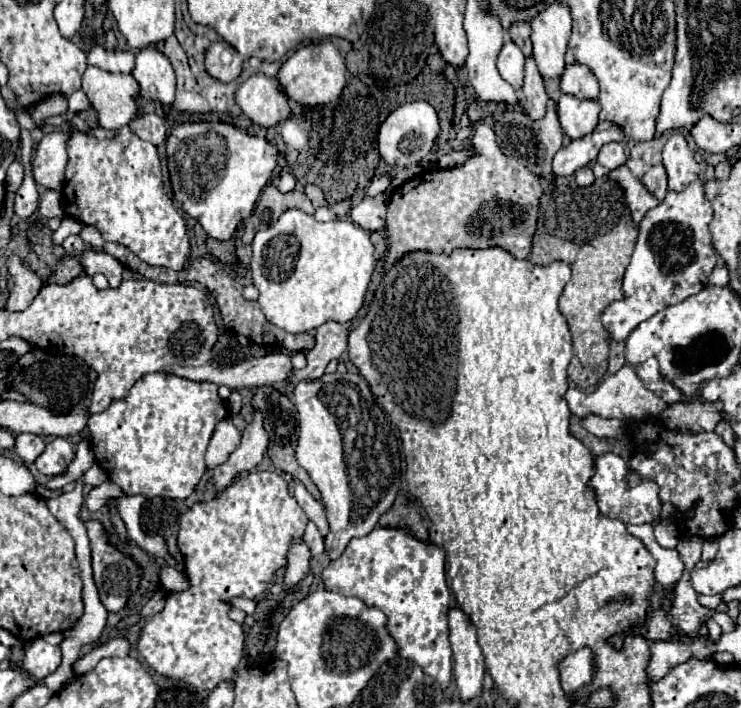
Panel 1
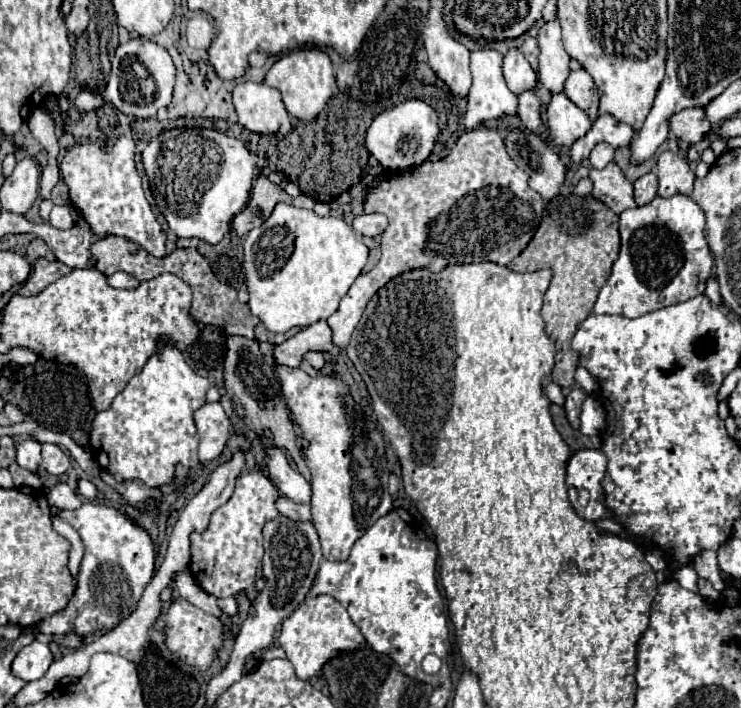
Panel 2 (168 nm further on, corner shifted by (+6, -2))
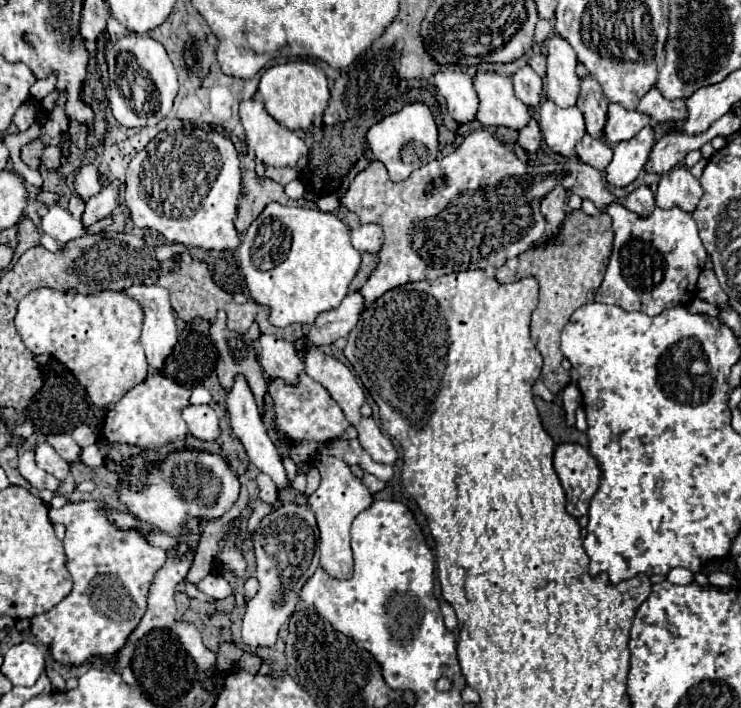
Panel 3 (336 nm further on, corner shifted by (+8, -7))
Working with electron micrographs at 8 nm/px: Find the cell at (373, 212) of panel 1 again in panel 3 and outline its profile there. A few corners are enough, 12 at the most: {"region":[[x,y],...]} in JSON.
{"region":[[362,224],[352,230],[360,252],[380,252],[382,228]]}

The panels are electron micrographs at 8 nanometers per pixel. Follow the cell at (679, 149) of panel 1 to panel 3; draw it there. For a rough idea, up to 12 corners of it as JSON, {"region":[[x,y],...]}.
{"region":[[678,166],[660,178],[658,208],[692,212],[700,182]]}

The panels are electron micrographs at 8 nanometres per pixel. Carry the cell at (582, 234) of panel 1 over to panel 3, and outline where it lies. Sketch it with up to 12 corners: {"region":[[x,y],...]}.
{"region":[[572,210],[556,234],[508,260],[498,282],[534,276],[532,340],[554,394],[560,330],[594,300],[612,252],[608,212]]}

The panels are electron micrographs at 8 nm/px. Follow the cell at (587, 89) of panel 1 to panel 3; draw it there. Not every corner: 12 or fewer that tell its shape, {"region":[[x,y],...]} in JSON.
{"region":[[592,76],[582,78],[576,106],[586,132],[602,138],[608,100]]}

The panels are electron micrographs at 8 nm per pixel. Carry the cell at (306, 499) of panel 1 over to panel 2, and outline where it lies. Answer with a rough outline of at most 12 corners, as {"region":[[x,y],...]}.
{"region":[[264,429],[268,479],[292,501],[310,503],[310,483]]}

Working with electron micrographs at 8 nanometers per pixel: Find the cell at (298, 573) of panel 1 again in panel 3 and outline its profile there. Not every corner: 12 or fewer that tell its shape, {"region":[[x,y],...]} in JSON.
{"region":[[284,504],[252,536],[242,642],[276,644],[318,568],[316,518]]}

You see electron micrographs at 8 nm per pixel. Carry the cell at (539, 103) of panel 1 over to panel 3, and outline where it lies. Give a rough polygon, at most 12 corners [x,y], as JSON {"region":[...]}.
{"region":[[534,116],[520,130],[518,144],[526,154],[540,150],[542,134]]}

